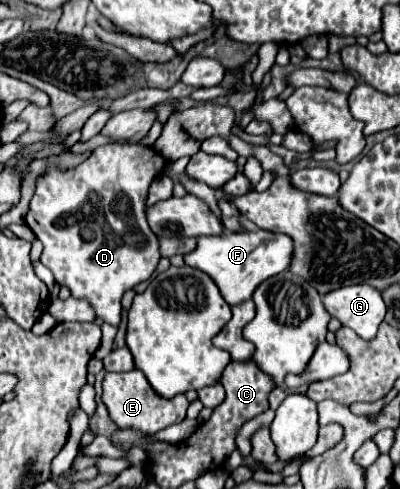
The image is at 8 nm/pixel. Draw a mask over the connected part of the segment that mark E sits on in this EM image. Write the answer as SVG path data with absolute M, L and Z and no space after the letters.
M132 370L128 374L108 372L104 378L102 400L110 412L110 418L114 420L114 424L118 428L130 428L130 430L138 430L142 434L156 434L176 422L182 422L186 418L186 410L188 410L188 400L184 394L180 394L172 400L160 398L152 390L152 386L148 386L148 380L144 378L144 374L140 370Z

